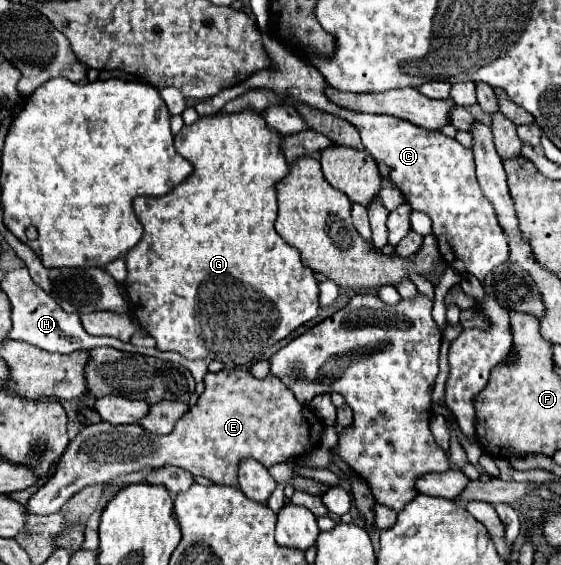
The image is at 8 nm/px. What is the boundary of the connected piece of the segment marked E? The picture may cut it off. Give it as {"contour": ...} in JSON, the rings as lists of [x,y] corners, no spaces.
{"contour":[[[224,368],[220,372],[208,372],[206,390],[200,394],[194,408],[180,418],[176,428],[170,434],[154,434],[142,428],[140,424],[126,424],[126,426],[112,426],[108,422],[92,424],[80,430],[80,434],[70,442],[68,450],[64,452],[56,474],[46,480],[46,484],[28,500],[26,508],[30,514],[52,514],[60,510],[60,506],[90,484],[110,484],[112,480],[138,472],[138,470],[156,470],[164,466],[178,466],[188,470],[194,476],[204,476],[214,484],[238,486],[238,464],[246,458],[258,460],[262,466],[270,468],[280,462],[288,462],[294,456],[302,456],[312,452],[324,432],[324,424],[316,418],[316,414],[306,406],[300,404],[294,394],[280,382],[276,376],[268,374],[264,380],[254,378],[248,368]]]}

